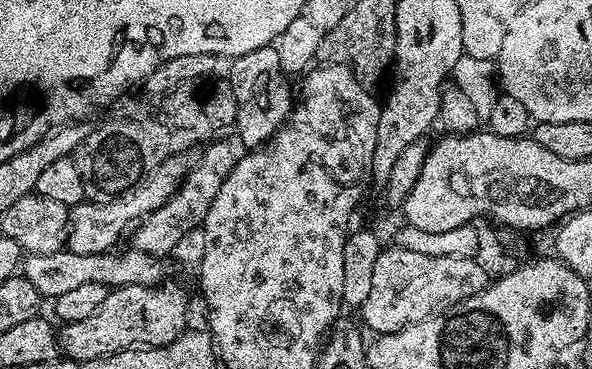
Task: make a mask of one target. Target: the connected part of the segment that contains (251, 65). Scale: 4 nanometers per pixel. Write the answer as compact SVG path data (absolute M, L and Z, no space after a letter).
M274 45L262 46L253 52L245 52L241 56L230 59L229 81L233 88L233 96L237 96L237 120L233 127L234 133L239 133L240 140L247 148L258 148L264 142L270 142L290 117L293 109L291 103L293 94L292 91L291 94L287 91L289 78L284 74L277 60Z

